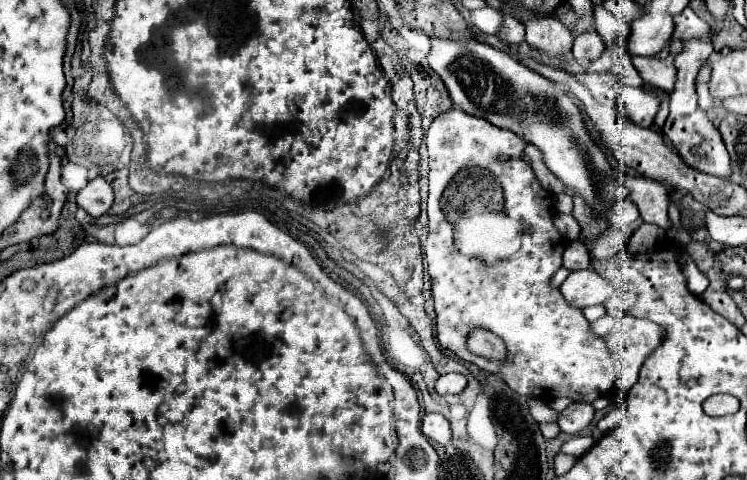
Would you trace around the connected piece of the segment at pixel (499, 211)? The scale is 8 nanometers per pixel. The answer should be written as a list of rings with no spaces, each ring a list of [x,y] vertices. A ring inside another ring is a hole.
[[[450,109],[430,125],[426,145],[430,157],[430,195],[428,239],[424,251],[432,279],[438,343],[460,359],[476,363],[480,369],[500,373],[510,389],[526,397],[570,397],[574,401],[592,403],[606,395],[616,381],[606,337],[616,331],[618,319],[627,315],[614,315],[604,303],[606,314],[595,321],[588,321],[583,309],[570,307],[562,293],[552,287],[552,275],[562,267],[566,239],[552,223],[552,195],[540,185],[532,167],[520,159],[526,141],[520,135],[490,125],[462,109]],[[504,155],[508,159],[500,161]],[[474,327],[488,329],[504,341],[508,349],[506,361],[486,359],[468,351],[466,339]]]

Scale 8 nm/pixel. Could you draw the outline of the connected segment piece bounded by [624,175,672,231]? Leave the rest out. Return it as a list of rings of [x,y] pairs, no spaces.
[[[624,175],[624,185],[640,207],[640,217],[644,223],[652,223],[668,231],[672,227],[668,219],[668,189],[648,177]]]

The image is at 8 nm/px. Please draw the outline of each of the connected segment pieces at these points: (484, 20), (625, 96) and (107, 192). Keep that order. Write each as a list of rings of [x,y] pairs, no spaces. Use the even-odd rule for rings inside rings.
[[[492,7],[474,9],[472,11],[472,23],[484,33],[496,33],[500,23],[502,23],[502,15],[500,15],[500,11],[496,11]]]
[[[624,87],[618,101],[618,109],[626,119],[634,121],[636,125],[650,127],[660,109],[660,101],[656,97],[648,97],[648,93],[640,87]]]
[[[96,177],[82,191],[78,191],[76,201],[78,201],[78,207],[82,207],[92,217],[102,217],[112,207],[114,193],[110,183],[104,177]]]

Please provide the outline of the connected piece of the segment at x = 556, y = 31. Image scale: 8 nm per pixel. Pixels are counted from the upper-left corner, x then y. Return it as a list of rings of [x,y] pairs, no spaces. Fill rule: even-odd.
[[[536,17],[526,23],[526,43],[536,51],[558,57],[572,49],[572,33],[554,17]]]

